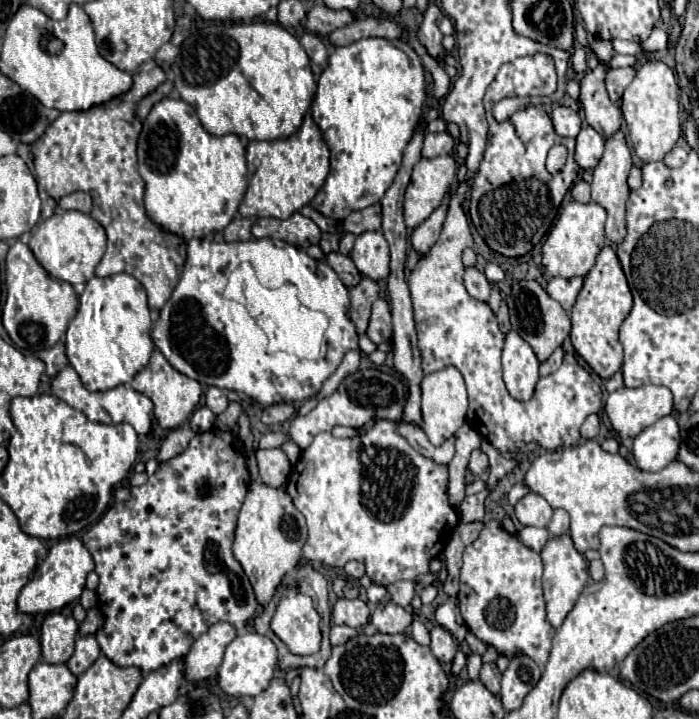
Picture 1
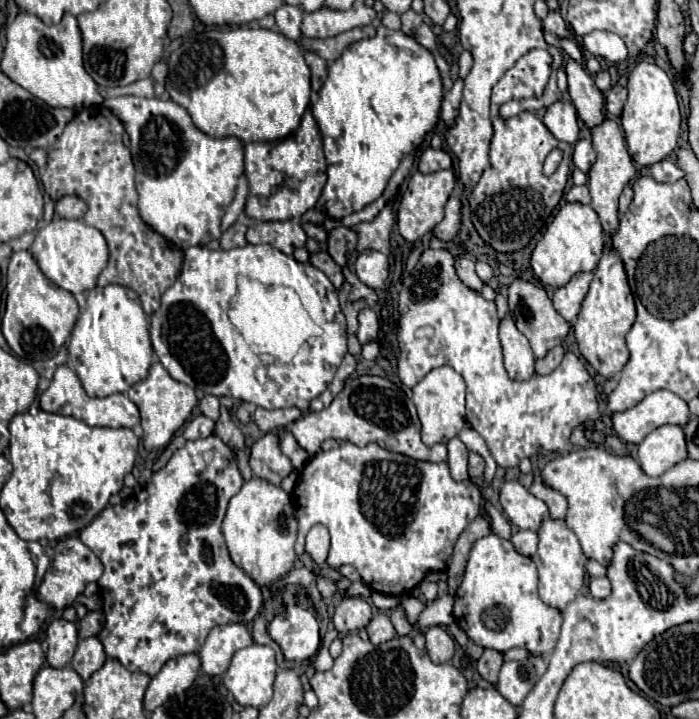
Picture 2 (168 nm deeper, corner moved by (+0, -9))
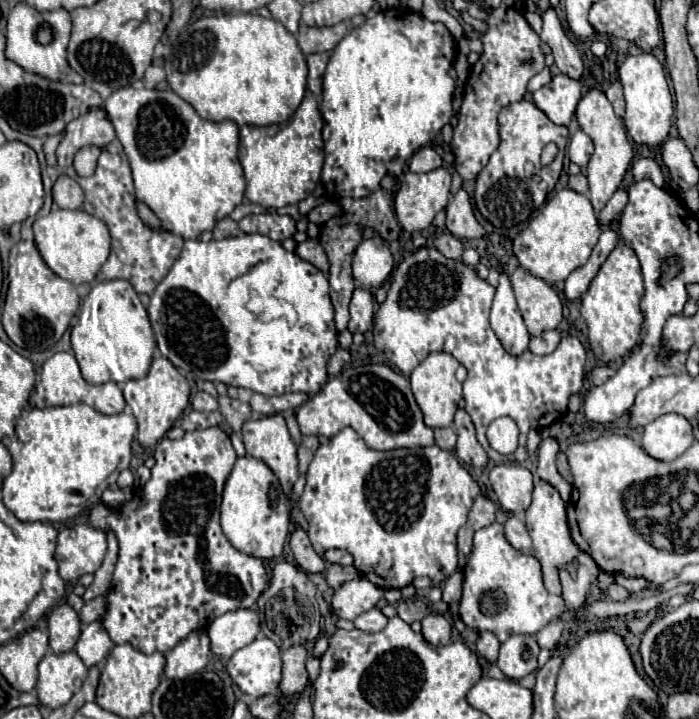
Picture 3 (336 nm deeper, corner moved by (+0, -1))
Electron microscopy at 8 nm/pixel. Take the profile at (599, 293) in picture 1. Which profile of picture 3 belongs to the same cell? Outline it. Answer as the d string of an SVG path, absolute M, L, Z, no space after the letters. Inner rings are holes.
M621 240L601 266L599 274L593 278L581 302L581 316L589 330L589 344L595 356L601 358L603 362L611 362L629 354L631 348L639 342L639 334L643 328L643 312L639 308L641 298L643 274L639 260L633 248Z

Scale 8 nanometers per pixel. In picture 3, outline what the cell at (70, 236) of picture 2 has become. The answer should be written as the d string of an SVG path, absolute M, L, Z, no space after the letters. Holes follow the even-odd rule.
M55 210L33 222L35 244L47 266L61 278L77 284L95 282L95 274L109 256L111 236L107 226L83 210Z

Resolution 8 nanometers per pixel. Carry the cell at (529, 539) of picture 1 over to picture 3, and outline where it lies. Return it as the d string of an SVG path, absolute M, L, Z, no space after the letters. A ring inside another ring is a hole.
M511 514L507 518L507 522L505 522L505 538L519 552L523 552L527 556L533 554L533 544L531 544L529 532L527 532L527 528L525 528L525 524L523 524L523 520L519 516Z

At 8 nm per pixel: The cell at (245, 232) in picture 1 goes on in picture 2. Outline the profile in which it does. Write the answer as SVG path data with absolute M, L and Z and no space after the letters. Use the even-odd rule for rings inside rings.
M235 222L229 230L223 232L223 236L221 236L221 248L227 250L227 248L245 246L245 244L247 244L247 240L245 240L245 232L247 232L247 226Z

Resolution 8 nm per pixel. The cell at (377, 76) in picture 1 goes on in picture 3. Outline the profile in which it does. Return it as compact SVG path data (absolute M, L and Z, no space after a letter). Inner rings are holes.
M389 8L389 10L377 12L377 16L369 18L363 26L353 28L353 30L335 46L335 50L333 50L333 54L331 54L331 58L329 58L327 70L325 70L323 75L323 108L321 108L321 114L323 114L324 142L324 164L323 172L321 172L321 184L325 186L329 198L337 198L337 196L365 198L365 196L373 194L375 190L381 188L381 180L383 180L385 176L397 178L399 174L403 174L409 156L411 156L415 150L419 150L419 148L431 144L431 142L437 138L437 134L441 132L441 128L443 128L443 126L451 120L451 116L453 116L451 100L453 100L455 80L449 76L449 68L453 66L455 56L457 56L457 42L455 42L455 38L451 36L451 32L447 30L447 26L441 24L441 22L429 22L427 18L421 18L421 14L411 12L411 10L407 10L407 8Z

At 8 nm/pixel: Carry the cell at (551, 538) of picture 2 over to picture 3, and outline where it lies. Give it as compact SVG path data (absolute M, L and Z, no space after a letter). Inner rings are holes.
M535 480L535 488L533 488L533 502L531 506L525 510L525 526L527 532L533 540L535 546L535 558L541 562L543 566L543 580L545 580L545 588L553 594L561 594L561 582L557 576L559 568L565 568L569 562L575 560L575 556L581 552L577 548L577 544L571 540L569 534L569 526L567 526L567 514L565 514L567 504L563 502L563 498L559 496L559 492L545 480Z

